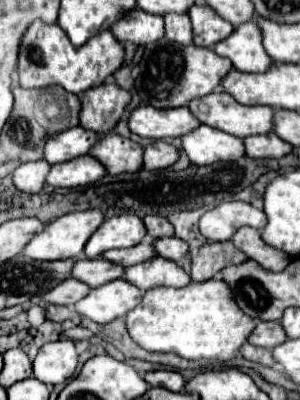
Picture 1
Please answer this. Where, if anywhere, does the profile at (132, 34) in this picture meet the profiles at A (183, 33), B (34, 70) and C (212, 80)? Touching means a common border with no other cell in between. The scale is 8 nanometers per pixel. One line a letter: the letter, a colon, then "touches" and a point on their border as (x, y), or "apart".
A: touches (164, 26)
B: touches (115, 36)
C: touches (154, 42)

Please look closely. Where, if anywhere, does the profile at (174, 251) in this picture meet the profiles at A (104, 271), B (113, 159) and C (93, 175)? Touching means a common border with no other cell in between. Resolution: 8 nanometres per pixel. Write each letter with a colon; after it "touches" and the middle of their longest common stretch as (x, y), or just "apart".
A: apart
B: apart
C: apart

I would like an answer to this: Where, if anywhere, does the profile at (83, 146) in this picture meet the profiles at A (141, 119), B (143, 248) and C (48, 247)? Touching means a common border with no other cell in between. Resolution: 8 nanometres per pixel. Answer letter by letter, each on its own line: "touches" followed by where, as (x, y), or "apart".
A: apart
B: apart
C: apart

